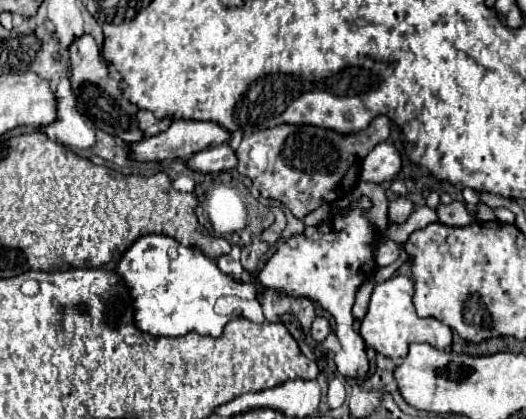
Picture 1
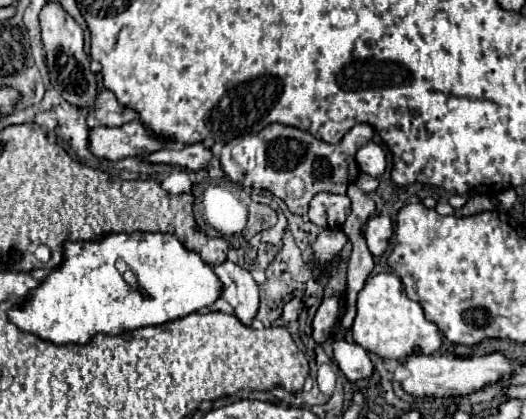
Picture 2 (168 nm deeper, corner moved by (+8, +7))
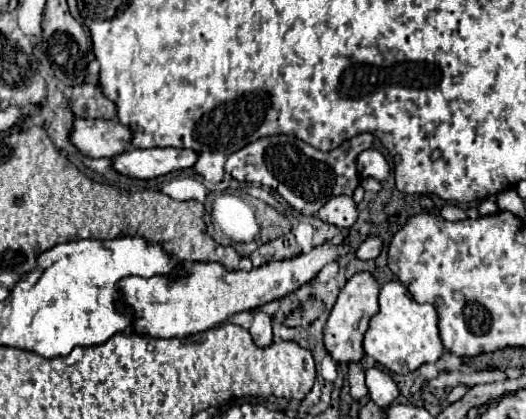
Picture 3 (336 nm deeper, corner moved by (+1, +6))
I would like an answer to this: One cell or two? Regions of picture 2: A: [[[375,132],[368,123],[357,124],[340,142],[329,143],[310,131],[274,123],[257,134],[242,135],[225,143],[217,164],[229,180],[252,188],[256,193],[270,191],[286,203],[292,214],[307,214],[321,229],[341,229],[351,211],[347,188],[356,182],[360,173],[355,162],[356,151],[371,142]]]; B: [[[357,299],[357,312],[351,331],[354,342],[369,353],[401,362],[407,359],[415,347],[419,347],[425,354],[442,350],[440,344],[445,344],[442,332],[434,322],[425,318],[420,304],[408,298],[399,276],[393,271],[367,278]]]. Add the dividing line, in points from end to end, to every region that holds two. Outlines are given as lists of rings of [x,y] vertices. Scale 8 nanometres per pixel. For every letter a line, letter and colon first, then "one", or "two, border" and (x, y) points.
A: two, border (346, 195), (319, 192), (309, 202), (307, 213)
B: one

